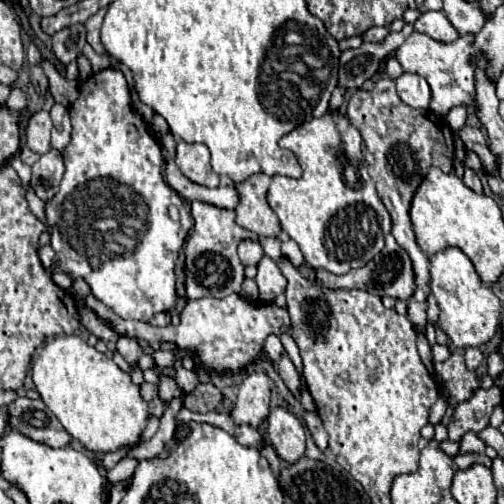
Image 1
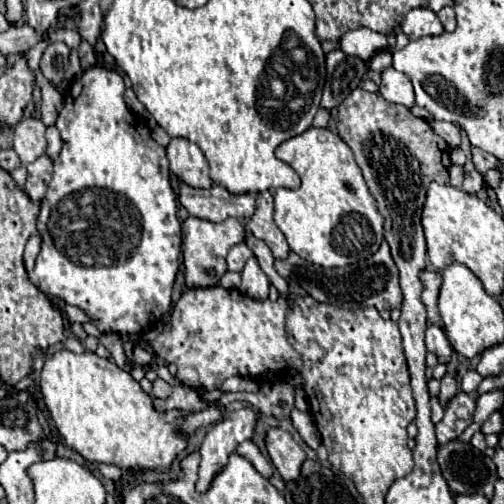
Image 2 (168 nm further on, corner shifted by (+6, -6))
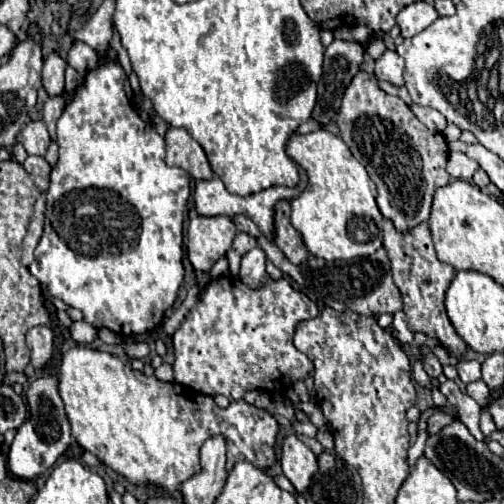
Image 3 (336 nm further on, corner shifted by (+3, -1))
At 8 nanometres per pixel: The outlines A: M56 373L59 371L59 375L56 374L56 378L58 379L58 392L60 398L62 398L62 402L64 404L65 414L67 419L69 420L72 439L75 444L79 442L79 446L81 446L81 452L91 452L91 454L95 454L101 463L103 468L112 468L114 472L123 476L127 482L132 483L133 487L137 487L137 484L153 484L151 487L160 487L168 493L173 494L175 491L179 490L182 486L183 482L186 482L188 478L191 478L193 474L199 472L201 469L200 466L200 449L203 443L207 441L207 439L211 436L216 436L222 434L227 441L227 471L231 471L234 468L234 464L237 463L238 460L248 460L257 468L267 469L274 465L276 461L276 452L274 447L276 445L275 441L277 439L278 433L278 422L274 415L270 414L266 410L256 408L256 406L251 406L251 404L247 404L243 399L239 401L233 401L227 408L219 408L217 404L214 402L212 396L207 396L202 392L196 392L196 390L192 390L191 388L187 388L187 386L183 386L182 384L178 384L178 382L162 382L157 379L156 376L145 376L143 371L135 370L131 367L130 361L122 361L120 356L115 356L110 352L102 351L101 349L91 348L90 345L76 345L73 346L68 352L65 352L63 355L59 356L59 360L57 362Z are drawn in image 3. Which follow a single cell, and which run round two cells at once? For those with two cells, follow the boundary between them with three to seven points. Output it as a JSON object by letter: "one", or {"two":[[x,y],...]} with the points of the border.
{"A":"one"}

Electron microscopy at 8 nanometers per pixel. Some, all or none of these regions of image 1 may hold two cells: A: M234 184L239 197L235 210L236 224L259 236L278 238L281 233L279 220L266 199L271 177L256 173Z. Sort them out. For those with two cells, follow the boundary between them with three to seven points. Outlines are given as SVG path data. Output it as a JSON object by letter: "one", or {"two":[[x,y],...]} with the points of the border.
{"A":"one"}

